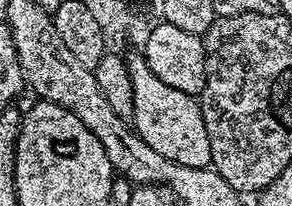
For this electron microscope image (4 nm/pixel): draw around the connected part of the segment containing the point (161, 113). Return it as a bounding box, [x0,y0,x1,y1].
[128,59,213,168]

